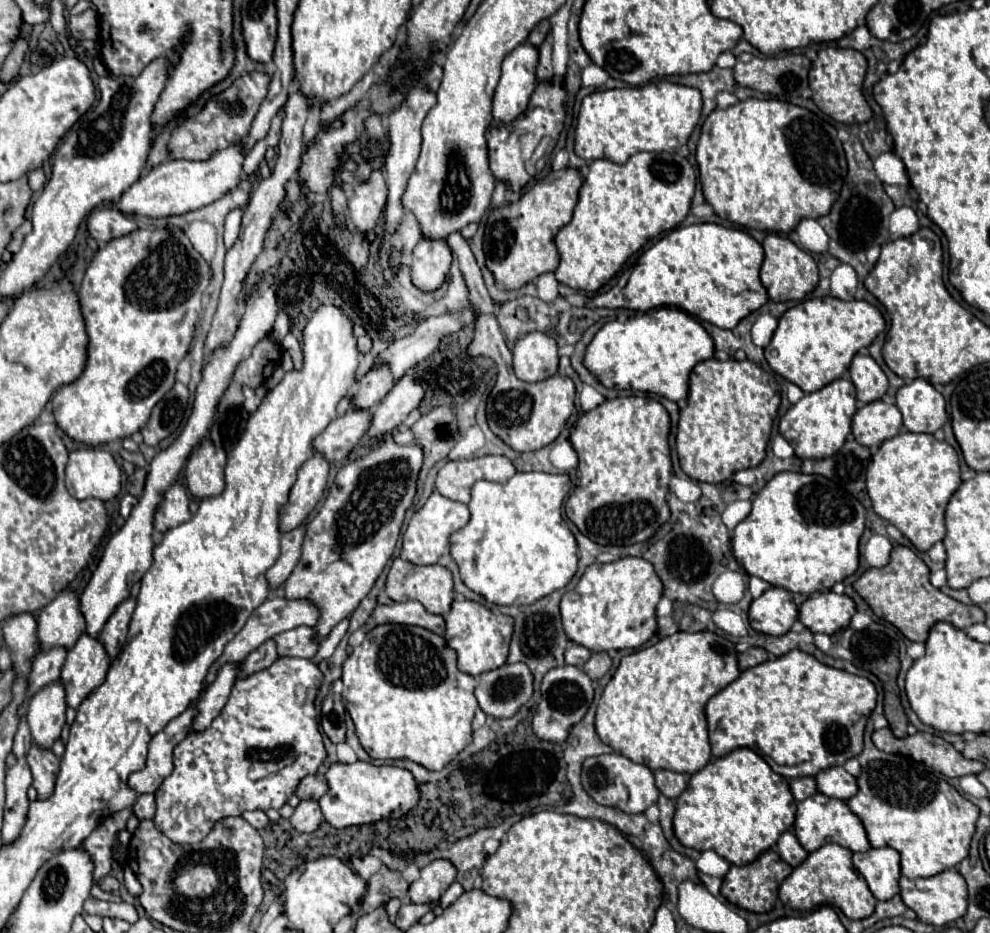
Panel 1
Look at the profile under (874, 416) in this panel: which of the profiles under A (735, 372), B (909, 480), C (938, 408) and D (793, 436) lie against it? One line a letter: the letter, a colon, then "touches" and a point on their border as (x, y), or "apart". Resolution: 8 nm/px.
A: apart
B: touches (889, 438)
C: touches (900, 412)
D: touches (851, 420)

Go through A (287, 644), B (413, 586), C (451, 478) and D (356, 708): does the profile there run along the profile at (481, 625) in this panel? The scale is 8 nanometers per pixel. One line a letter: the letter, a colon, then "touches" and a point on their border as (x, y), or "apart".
A: apart
B: touches (449, 608)
C: apart
D: touches (456, 658)

